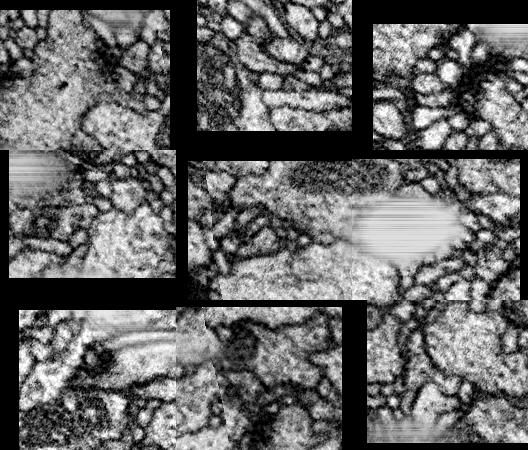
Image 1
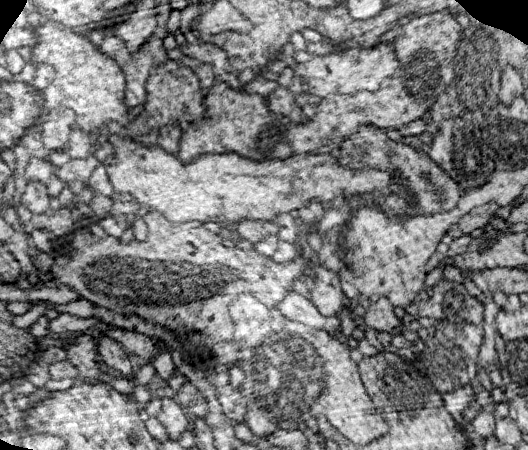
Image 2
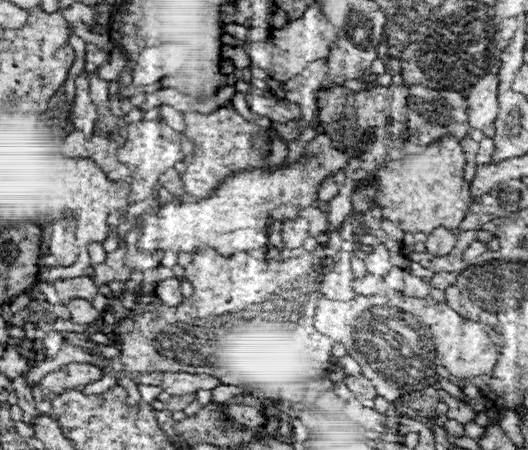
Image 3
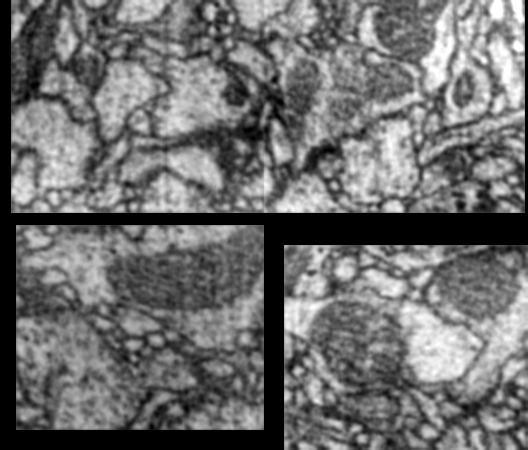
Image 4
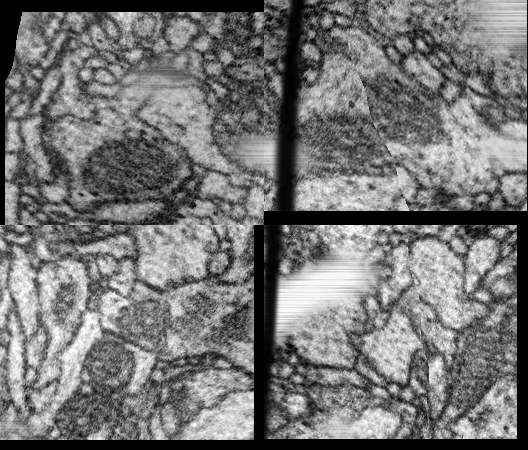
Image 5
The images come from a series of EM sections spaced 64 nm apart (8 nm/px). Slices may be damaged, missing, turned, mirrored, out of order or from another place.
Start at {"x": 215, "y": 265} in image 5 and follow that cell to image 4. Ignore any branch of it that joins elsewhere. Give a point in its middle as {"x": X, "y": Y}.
{"x": 329, "y": 165}

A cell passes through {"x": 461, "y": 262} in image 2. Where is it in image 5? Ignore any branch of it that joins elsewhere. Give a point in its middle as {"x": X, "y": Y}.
{"x": 63, "y": 286}

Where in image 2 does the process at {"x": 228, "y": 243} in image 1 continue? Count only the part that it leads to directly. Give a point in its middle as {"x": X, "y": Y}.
{"x": 289, "y": 232}

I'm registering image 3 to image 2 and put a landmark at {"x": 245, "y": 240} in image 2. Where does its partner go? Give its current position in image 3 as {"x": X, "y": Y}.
{"x": 292, "y": 253}

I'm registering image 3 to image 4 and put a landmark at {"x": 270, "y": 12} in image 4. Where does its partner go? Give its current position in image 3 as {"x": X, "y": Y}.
{"x": 308, "y": 58}

